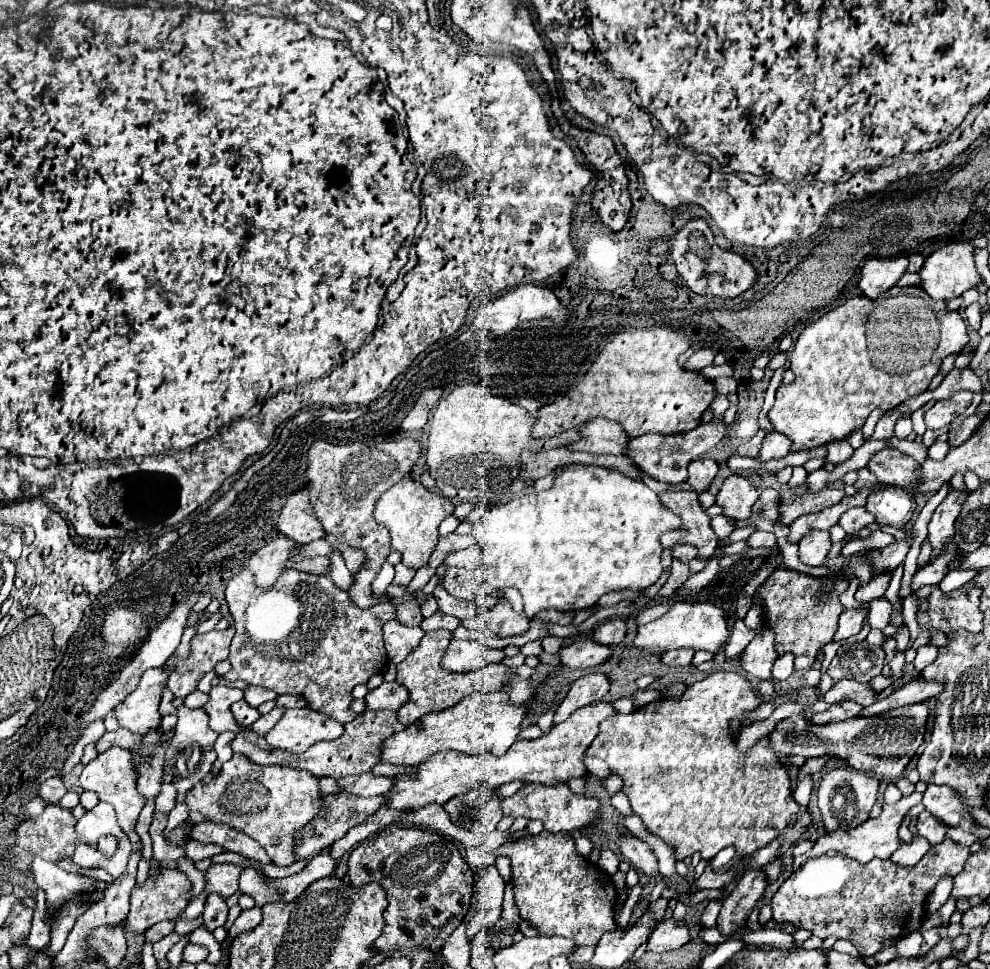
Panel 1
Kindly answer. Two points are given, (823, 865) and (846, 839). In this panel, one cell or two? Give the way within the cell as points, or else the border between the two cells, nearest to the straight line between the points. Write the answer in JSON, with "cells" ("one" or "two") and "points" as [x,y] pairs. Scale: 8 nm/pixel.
{"cells":"two","points":[[794,870],[798,869],[809,859],[821,856],[829,851],[840,853],[842,856],[847,856],[860,864],[867,864],[873,859],[890,859]]}

